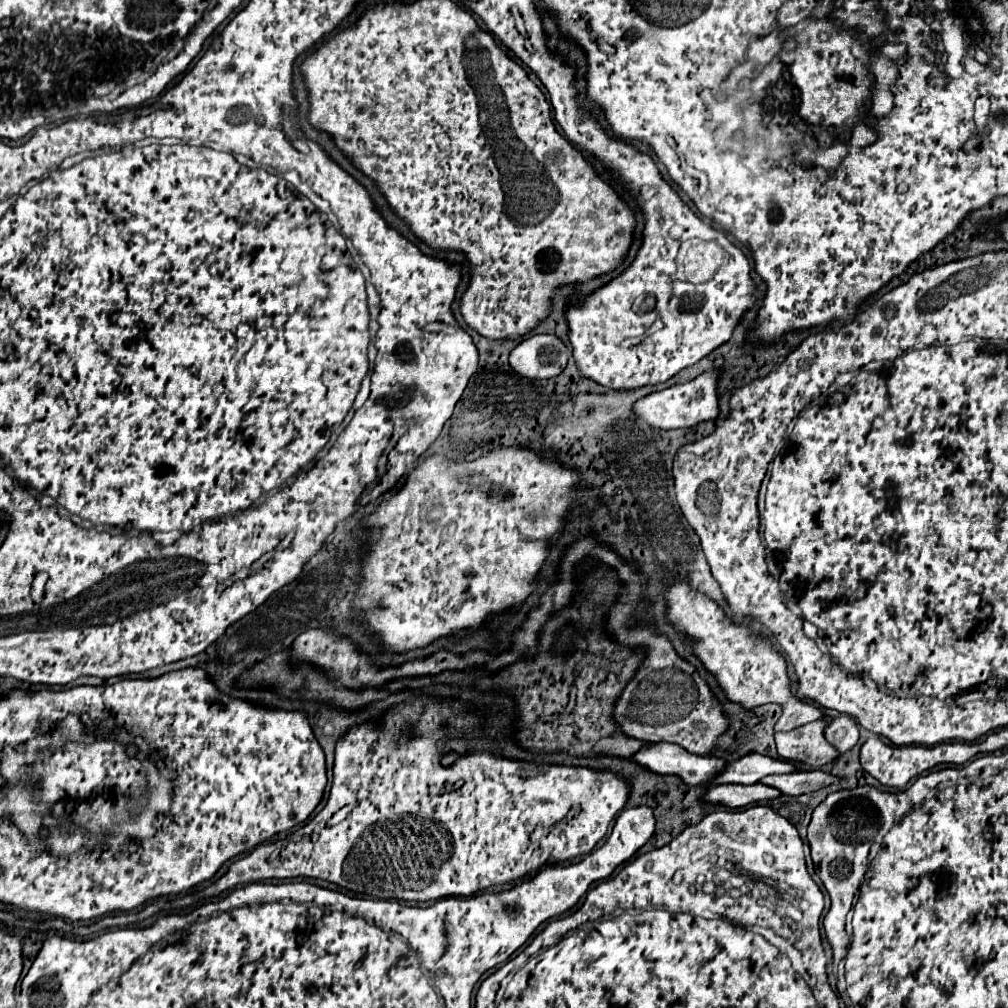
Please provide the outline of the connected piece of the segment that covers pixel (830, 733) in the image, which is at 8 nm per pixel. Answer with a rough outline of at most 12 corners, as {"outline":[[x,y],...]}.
{"outline":[[837,715],[825,727],[825,739],[841,753],[851,749],[859,731],[851,717]]}

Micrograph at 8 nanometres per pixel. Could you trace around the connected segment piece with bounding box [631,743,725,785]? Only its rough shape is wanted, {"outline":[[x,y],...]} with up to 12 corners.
{"outline":[[647,743],[631,761],[689,785],[711,781],[719,757],[693,755],[675,743]]}

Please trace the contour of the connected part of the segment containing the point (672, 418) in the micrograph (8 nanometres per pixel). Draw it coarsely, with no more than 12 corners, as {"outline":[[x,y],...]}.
{"outline":[[717,371],[639,399],[651,427],[715,421]]}

